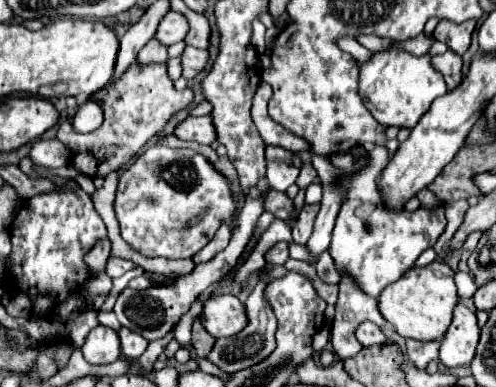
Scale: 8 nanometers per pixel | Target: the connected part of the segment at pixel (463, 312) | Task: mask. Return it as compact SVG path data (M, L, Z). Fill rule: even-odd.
M459 302L453 312L453 320L447 328L447 334L441 340L439 360L445 366L463 366L469 364L475 356L475 346L479 342L479 326L475 314Z

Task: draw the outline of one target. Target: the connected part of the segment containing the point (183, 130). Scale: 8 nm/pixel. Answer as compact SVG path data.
M189 116L175 128L173 134L179 140L193 140L199 144L213 144L217 140L217 130L211 116L201 116L201 118Z

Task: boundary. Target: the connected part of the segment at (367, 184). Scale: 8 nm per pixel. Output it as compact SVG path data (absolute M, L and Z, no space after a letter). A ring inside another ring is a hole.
M375 145L369 156L367 168L343 180L347 198L335 222L329 254L341 274L349 276L361 292L377 298L387 284L395 282L415 266L415 260L423 250L431 248L437 242L447 226L447 218L443 204L433 204L435 208L419 206L415 212L391 210L379 196L375 184L388 164L390 154L385 146Z

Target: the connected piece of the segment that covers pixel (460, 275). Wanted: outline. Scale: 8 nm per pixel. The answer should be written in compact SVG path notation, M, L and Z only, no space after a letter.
M457 272L455 274L455 284L457 284L457 290L463 298L471 298L475 294L475 282L467 272Z

